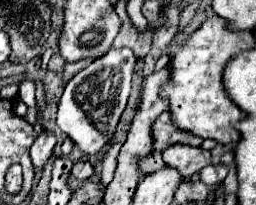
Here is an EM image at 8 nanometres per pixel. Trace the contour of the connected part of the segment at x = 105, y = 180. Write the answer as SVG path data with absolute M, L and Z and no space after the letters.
M122 139L120 143L114 143L114 145L108 149L108 153L106 153L104 161L102 161L102 185L104 185L104 187L106 187L106 185L112 181L112 177L114 177L116 157L118 157L118 151L120 151L122 143L124 143L124 139Z

